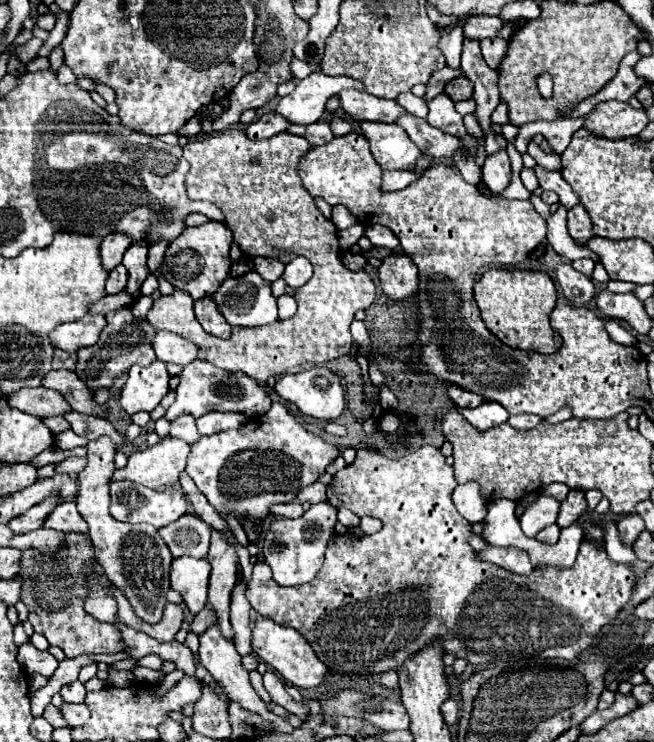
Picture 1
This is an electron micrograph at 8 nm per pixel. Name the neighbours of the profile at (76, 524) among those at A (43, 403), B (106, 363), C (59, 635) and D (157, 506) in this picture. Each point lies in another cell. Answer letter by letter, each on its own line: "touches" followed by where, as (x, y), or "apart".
A: apart
B: apart
C: touches (76, 533)
D: apart

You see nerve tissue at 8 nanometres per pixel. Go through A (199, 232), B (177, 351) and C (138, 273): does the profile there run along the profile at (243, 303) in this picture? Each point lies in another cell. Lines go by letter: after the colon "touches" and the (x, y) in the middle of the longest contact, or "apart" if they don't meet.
A: touches (219, 285)
B: apart
C: apart

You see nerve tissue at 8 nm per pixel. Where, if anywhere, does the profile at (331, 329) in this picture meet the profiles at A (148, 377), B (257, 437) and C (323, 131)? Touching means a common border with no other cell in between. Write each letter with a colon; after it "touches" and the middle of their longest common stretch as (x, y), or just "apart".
A: apart
B: apart
C: touches (301, 136)

